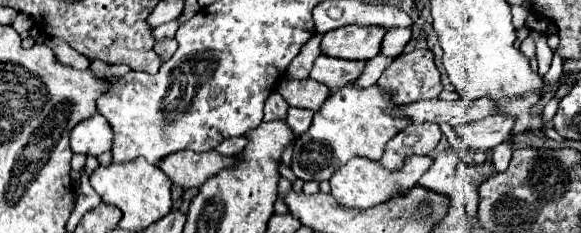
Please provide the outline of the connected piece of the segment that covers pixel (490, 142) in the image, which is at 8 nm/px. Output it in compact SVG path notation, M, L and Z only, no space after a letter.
M488 116L476 122L466 122L454 128L456 134L466 142L468 148L490 150L510 136L510 118Z

